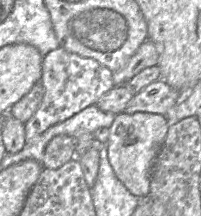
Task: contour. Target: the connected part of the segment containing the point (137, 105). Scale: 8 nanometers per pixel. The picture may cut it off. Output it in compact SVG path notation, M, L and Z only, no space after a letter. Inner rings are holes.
M156 80L142 89L130 100L124 113L147 112L167 115L181 99L181 92L163 80Z

